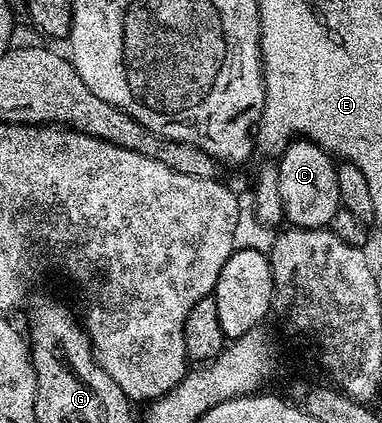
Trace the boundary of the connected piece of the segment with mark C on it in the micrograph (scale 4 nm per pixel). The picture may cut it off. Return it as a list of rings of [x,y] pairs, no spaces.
[[[305,138],[295,139],[277,161],[280,197],[285,219],[296,228],[326,228],[340,211],[335,157]]]

